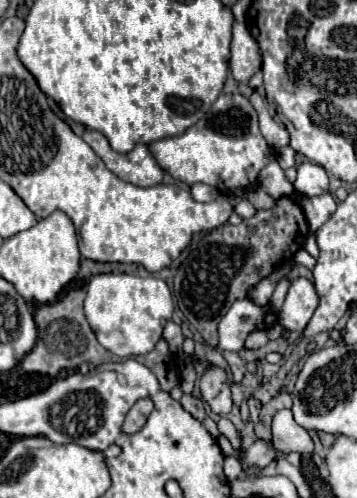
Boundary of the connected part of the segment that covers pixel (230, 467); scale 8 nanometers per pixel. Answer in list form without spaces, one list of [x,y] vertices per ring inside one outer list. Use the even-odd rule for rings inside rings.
[[[224,456],[224,474],[228,480],[238,478],[238,460],[234,456]]]

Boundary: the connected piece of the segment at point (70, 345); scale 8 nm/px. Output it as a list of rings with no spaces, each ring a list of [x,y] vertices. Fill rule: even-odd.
[[[78,288],[78,290],[70,290],[58,302],[44,304],[36,310],[34,320],[38,326],[38,342],[32,348],[32,352],[28,352],[28,356],[24,356],[24,360],[20,362],[24,372],[58,376],[62,370],[78,370],[80,364],[84,364],[84,362],[88,362],[92,366],[100,366],[106,362],[120,360],[120,358],[112,356],[112,352],[108,352],[104,346],[98,344],[98,340],[84,316],[84,308],[82,308],[84,298],[86,298],[86,290]]]

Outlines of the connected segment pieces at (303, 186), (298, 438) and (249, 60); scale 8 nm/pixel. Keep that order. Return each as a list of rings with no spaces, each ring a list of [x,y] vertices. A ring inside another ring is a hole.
[[[304,162],[298,164],[298,178],[294,182],[294,188],[302,196],[322,196],[324,192],[328,192],[330,180],[324,168],[320,168],[318,164]]]
[[[280,410],[272,422],[272,444],[278,452],[288,456],[290,452],[298,452],[302,456],[314,454],[314,442],[308,430],[298,426],[292,418],[290,410]]]
[[[234,22],[234,38],[232,38],[232,58],[230,58],[230,72],[236,82],[246,84],[262,64],[260,46],[248,32],[248,28],[240,22]]]

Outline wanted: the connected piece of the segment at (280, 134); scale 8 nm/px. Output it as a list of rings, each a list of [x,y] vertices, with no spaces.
[[[252,90],[252,94],[250,94],[250,102],[252,102],[252,106],[254,106],[256,112],[258,112],[260,130],[262,130],[262,134],[264,134],[266,142],[268,142],[274,150],[278,150],[278,148],[282,148],[282,146],[288,146],[288,144],[290,144],[290,134],[288,134],[288,130],[286,130],[282,124],[272,122],[270,114],[268,114],[268,110],[266,110],[264,100],[262,100],[262,96],[260,96],[256,90]]]

